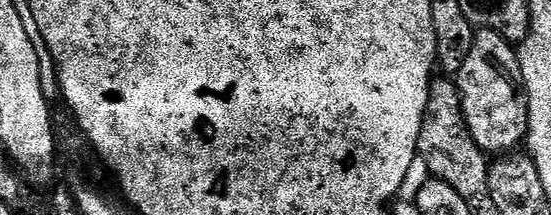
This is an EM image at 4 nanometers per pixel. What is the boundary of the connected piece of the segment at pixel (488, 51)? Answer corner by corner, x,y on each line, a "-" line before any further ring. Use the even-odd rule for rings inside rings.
494,30
475,33
468,60
464,60
464,68
460,68
456,82
466,127
482,151
490,156
505,156
527,141
530,113
526,107
522,69
517,49
505,38

